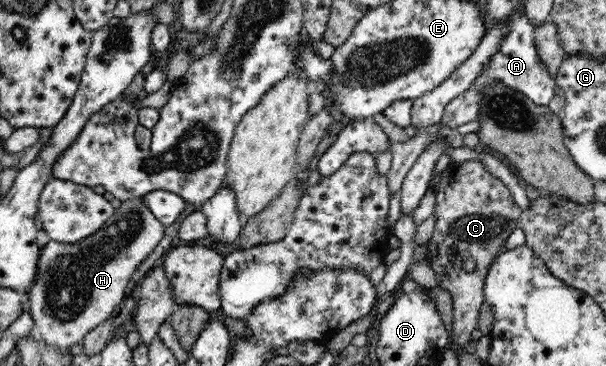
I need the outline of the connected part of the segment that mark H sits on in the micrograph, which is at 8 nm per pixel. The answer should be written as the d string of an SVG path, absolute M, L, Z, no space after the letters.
M141 197L122 202L119 209L102 225L100 230L75 243L64 243L51 239L41 248L36 264L35 279L27 291L30 299L30 317L33 321L33 332L48 346L64 350L78 346L98 324L108 319L114 308L129 294L131 278L138 265L150 254L160 242L164 232L163 224L145 207Z

